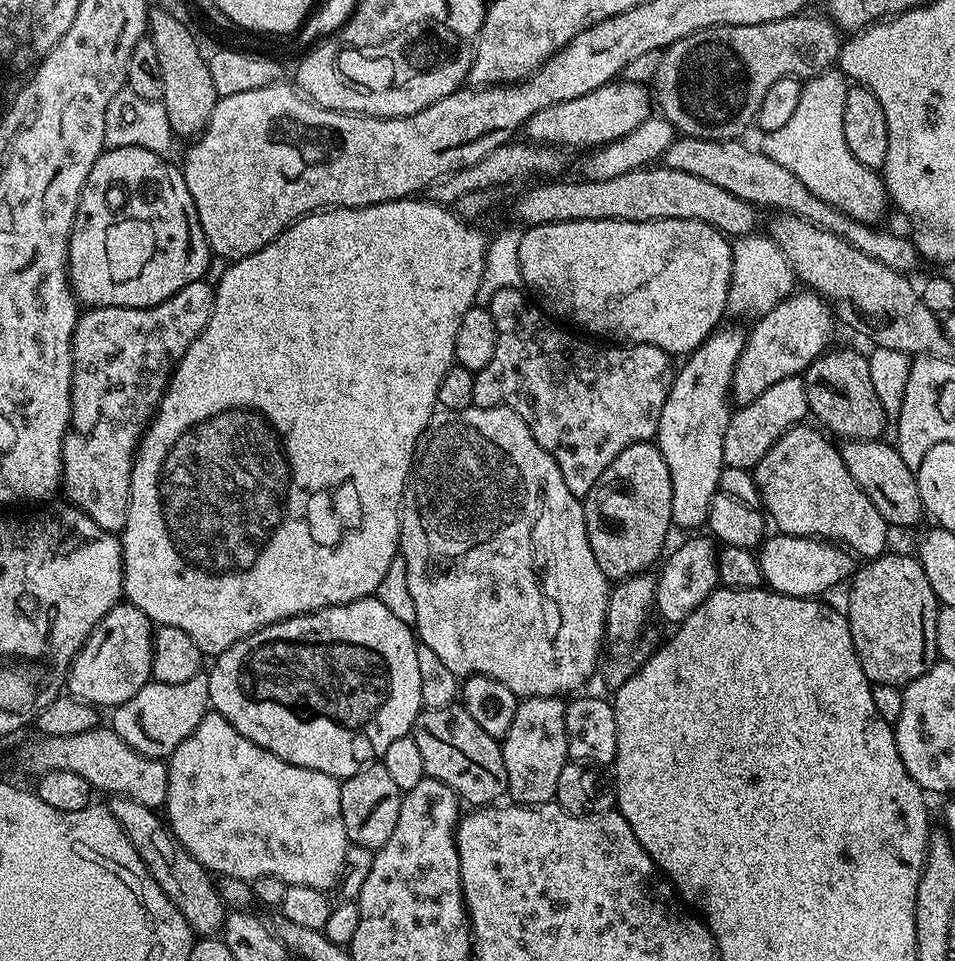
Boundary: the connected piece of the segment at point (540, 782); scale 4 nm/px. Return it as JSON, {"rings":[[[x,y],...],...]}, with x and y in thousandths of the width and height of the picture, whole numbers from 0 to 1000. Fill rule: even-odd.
{"rings":[[[555,724],[540,734],[538,751],[524,775],[530,793],[531,827],[541,837],[577,837],[588,797],[596,794],[593,776],[592,729],[584,724]]]}

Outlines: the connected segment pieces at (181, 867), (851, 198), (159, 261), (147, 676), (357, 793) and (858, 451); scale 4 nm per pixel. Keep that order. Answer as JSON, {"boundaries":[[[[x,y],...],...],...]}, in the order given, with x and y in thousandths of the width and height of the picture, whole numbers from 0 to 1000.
{"boundaries":[[[[131,828],[116,829],[111,839],[115,843],[115,847],[119,847],[124,860],[128,860],[132,872],[136,872],[136,880],[140,880],[140,884],[145,884],[145,893],[149,893],[155,908],[161,914],[161,918],[165,918],[170,930],[174,930],[174,934],[178,934],[178,939],[182,939],[182,943],[186,943],[191,955],[195,955],[202,971],[209,976],[225,975],[235,965],[237,942],[235,935],[230,933],[230,926],[223,908],[214,903],[212,897],[207,897],[207,893],[203,893],[203,889],[199,889],[199,884],[195,884],[195,880],[191,880],[191,876],[186,876],[186,872],[176,861],[175,852],[164,842],[149,839],[149,835],[140,835]]],[[[875,69],[858,79],[843,82],[836,102],[836,114],[831,114],[823,131],[799,143],[798,157],[815,169],[815,173],[823,173],[823,177],[827,177],[827,181],[831,181],[836,189],[861,210],[898,231],[917,235],[923,232],[926,220],[932,216],[932,209],[923,180],[903,173],[903,169],[890,160],[890,152],[886,152],[886,139],[882,139],[882,110],[889,91],[889,84]]],[[[132,152],[131,154],[113,154],[106,158],[105,163],[98,169],[80,215],[75,241],[71,245],[71,296],[75,300],[75,307],[89,322],[110,320],[111,318],[156,320],[178,310],[186,302],[191,302],[191,298],[199,298],[199,293],[215,290],[214,282],[218,279],[218,270],[223,270],[224,263],[216,252],[216,243],[212,243],[212,231],[207,231],[207,219],[203,214],[203,206],[199,206],[199,198],[195,198],[192,178],[185,172],[183,175],[178,168],[172,165],[176,164],[169,159]]],[[[133,626],[120,629],[98,651],[98,656],[90,664],[90,668],[84,673],[83,681],[75,687],[75,692],[71,695],[71,706],[69,709],[70,723],[77,727],[87,728],[89,732],[99,735],[102,738],[120,739],[125,733],[140,726],[149,714],[153,714],[159,708],[159,668],[161,665],[161,650],[159,644],[145,631]]],[[[400,793],[384,795],[375,805],[359,809],[356,817],[358,830],[358,860],[362,860],[365,879],[374,878],[387,883],[399,882],[417,856],[420,822],[408,810]]],[[[890,458],[879,463],[882,481],[886,481],[886,489],[890,489],[890,497],[898,502],[898,506],[911,518],[915,531],[924,535],[924,539],[935,550],[955,549],[970,534],[961,514],[959,492],[949,481],[945,481],[945,472],[933,461],[926,462],[920,458]]]]}

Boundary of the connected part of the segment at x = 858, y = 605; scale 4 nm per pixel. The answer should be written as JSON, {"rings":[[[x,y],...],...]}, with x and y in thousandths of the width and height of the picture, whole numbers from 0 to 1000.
{"rings":[[[918,579],[916,583],[902,586],[895,592],[888,612],[888,655],[894,668],[894,676],[901,686],[903,697],[913,712],[927,712],[942,716],[952,712],[957,706],[965,706],[970,697],[980,690],[980,669],[978,668],[978,651],[982,625],[970,597],[965,593],[962,582],[955,579]]]}

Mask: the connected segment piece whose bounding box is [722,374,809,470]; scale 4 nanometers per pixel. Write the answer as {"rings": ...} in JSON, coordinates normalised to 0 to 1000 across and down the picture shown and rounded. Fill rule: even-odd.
{"rings":[[[841,390],[819,393],[819,398],[810,398],[790,418],[772,424],[762,436],[760,452],[756,456],[756,477],[759,487],[788,488],[798,479],[802,468],[823,452],[832,441],[843,440],[846,428],[846,411]]]}

